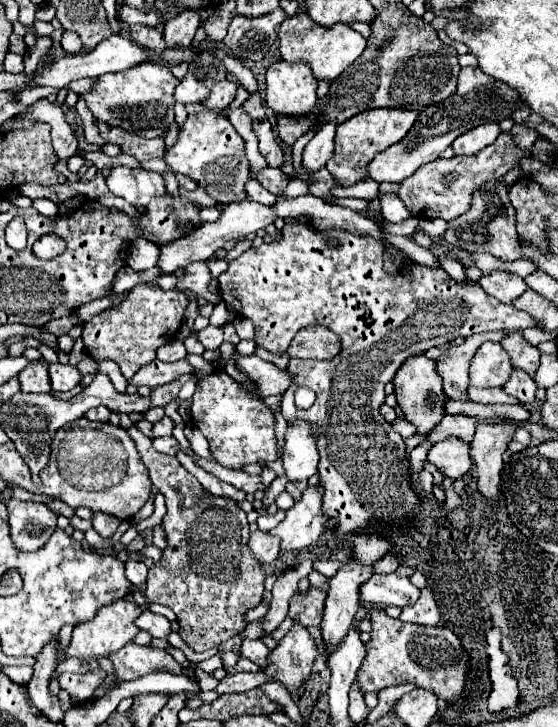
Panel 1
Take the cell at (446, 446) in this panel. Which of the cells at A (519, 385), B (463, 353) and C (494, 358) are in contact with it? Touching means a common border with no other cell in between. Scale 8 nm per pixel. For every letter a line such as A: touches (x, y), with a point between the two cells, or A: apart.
A: apart
B: apart
C: apart

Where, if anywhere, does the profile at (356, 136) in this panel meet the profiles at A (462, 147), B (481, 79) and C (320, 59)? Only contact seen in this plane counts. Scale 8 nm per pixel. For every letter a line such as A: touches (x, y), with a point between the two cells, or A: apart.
A: apart
B: apart
C: apart

